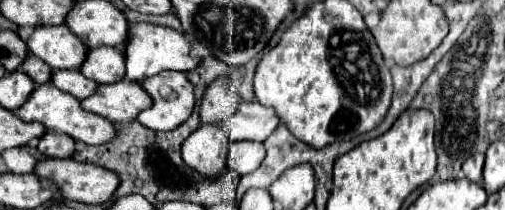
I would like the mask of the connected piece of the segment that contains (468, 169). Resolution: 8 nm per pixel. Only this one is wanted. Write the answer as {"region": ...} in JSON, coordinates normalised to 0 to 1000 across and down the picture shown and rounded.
{"region":[[[952,729],[929,748],[917,776],[917,833],[937,871],[952,871],[952,852],[956,852],[956,767],[960,767],[960,738],[952,738]]]}

